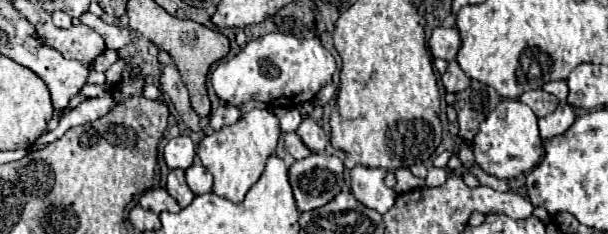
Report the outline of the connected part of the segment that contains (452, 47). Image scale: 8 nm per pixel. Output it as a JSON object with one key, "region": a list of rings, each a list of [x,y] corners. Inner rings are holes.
{"region":[[[435,28],[431,38],[429,38],[429,50],[433,58],[443,58],[451,62],[461,46],[461,38],[457,28]]]}

